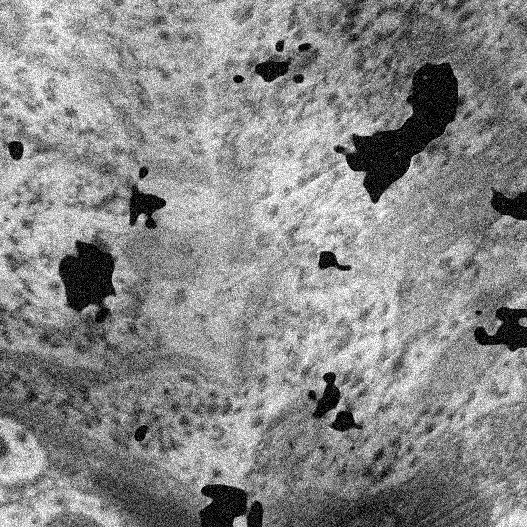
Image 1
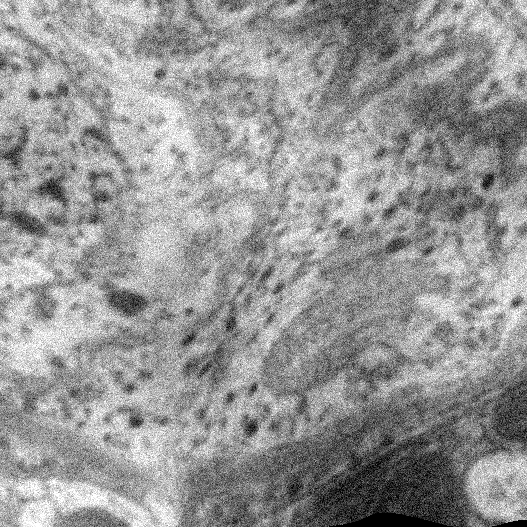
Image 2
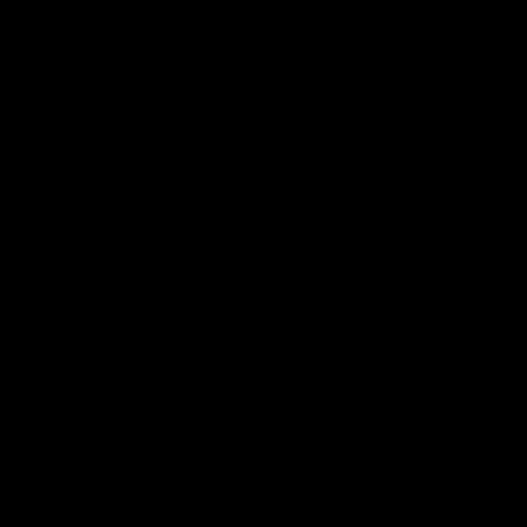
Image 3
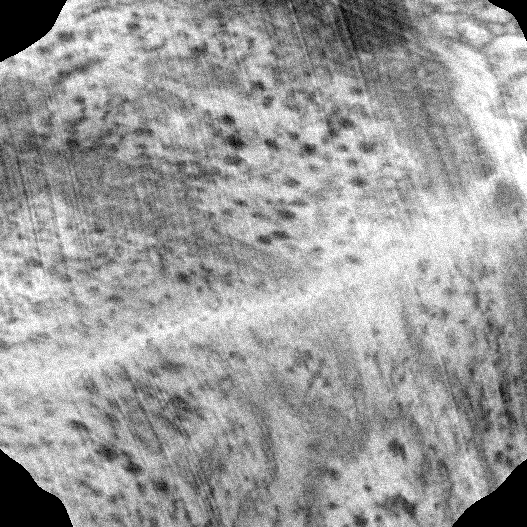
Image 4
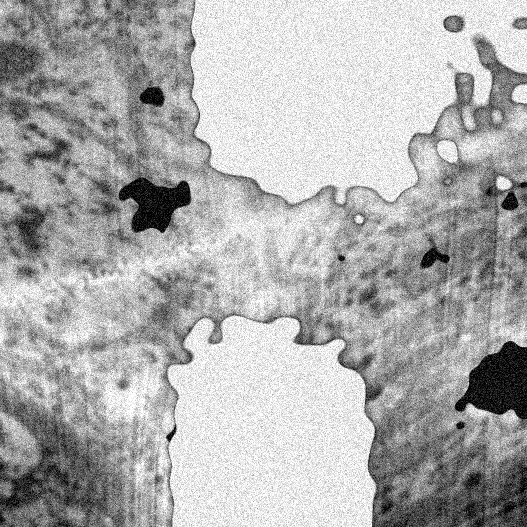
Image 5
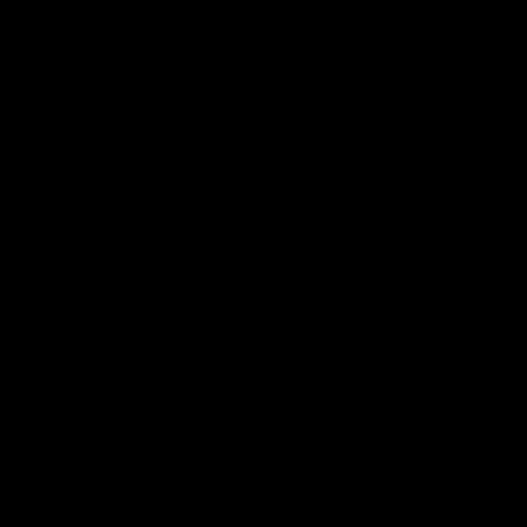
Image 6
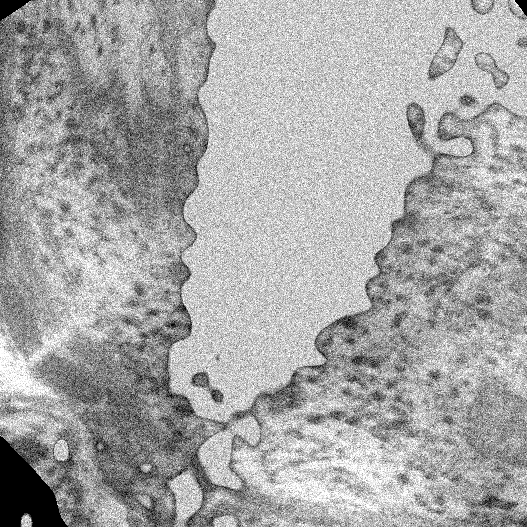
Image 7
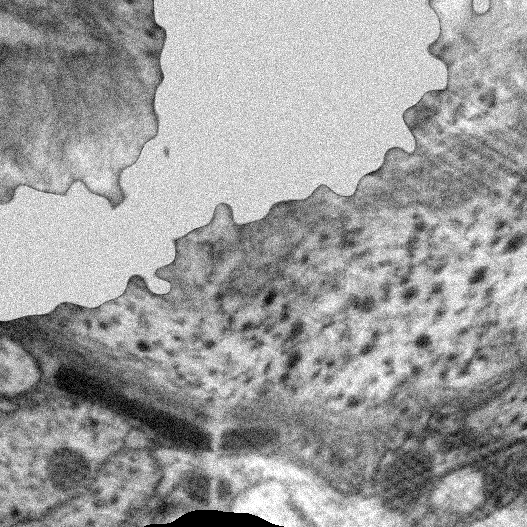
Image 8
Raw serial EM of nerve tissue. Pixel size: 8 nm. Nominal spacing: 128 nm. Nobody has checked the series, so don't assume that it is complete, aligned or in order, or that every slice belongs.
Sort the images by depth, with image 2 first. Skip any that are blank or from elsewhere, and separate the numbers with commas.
2, 5, 1, 4, 8, 7

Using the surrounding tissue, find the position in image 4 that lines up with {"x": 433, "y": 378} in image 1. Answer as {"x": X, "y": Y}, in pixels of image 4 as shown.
{"x": 266, "y": 107}

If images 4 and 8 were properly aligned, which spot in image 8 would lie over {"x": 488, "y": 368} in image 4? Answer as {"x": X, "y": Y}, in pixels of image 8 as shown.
{"x": 84, "y": 322}

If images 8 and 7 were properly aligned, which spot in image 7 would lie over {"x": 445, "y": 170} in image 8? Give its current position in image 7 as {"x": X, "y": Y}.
{"x": 391, "y": 331}

